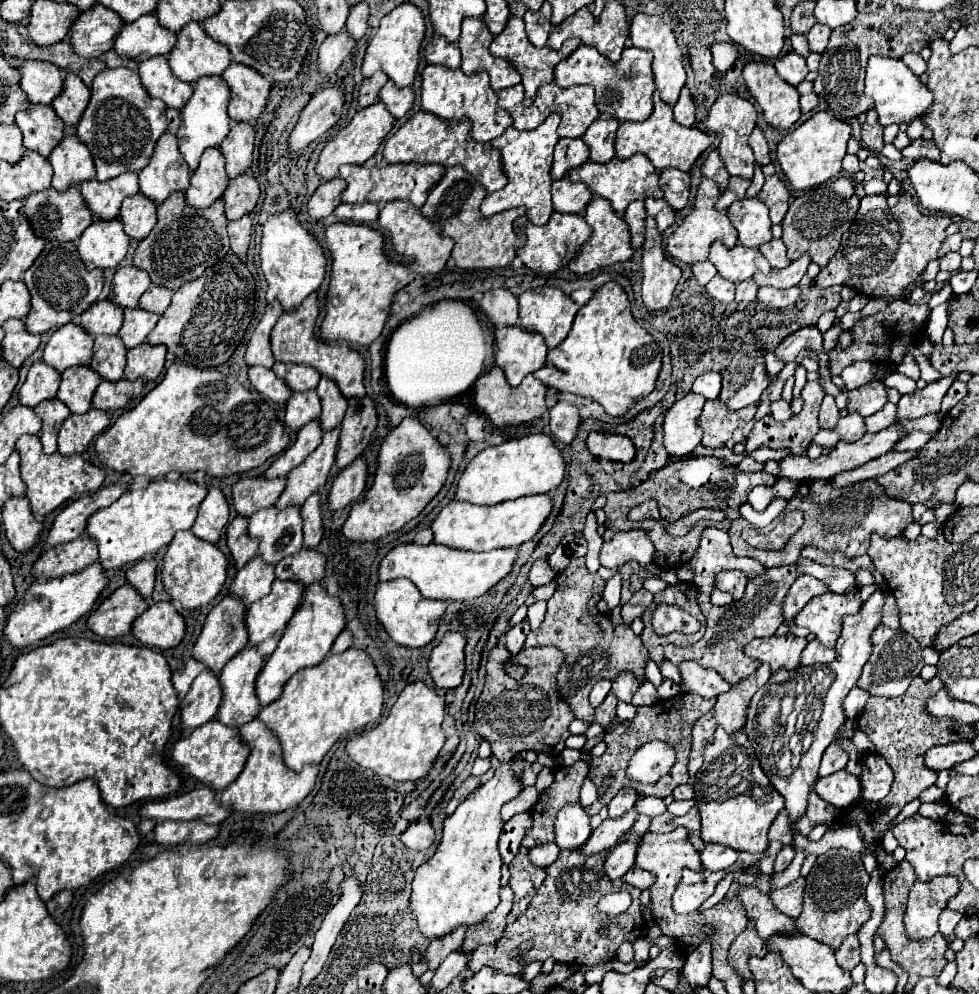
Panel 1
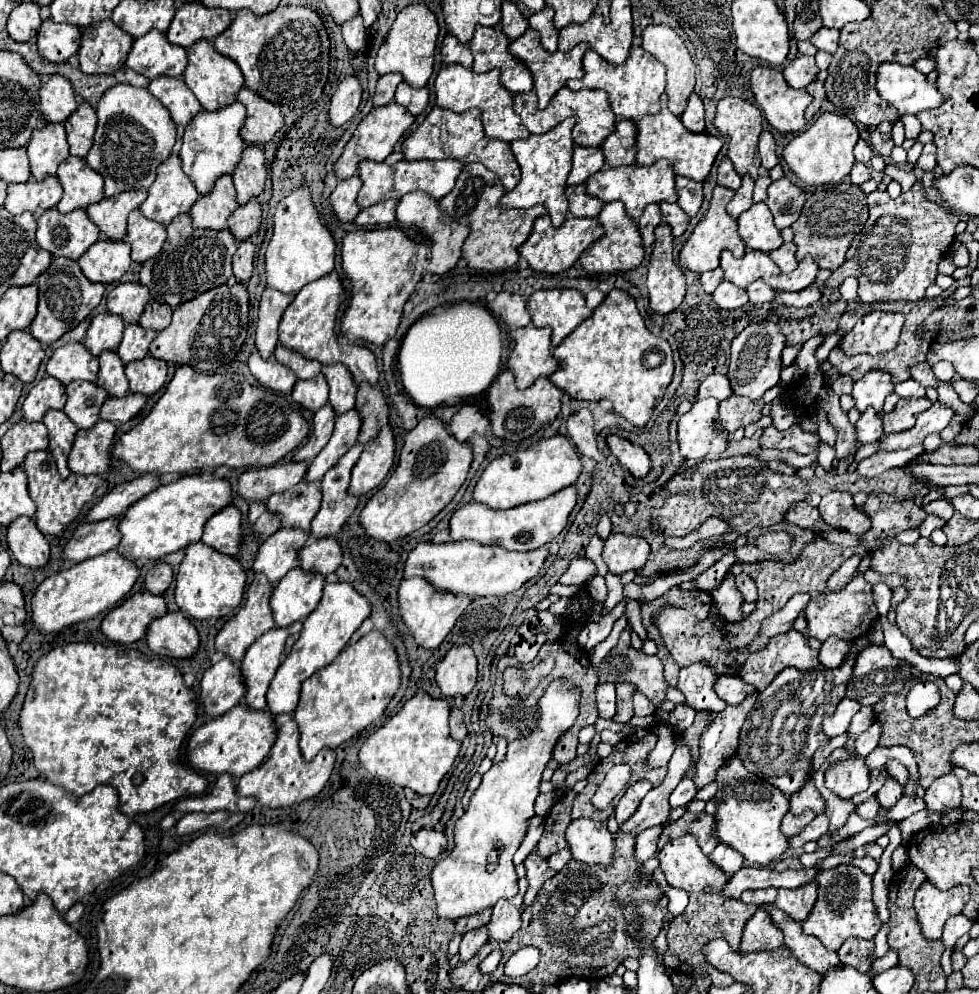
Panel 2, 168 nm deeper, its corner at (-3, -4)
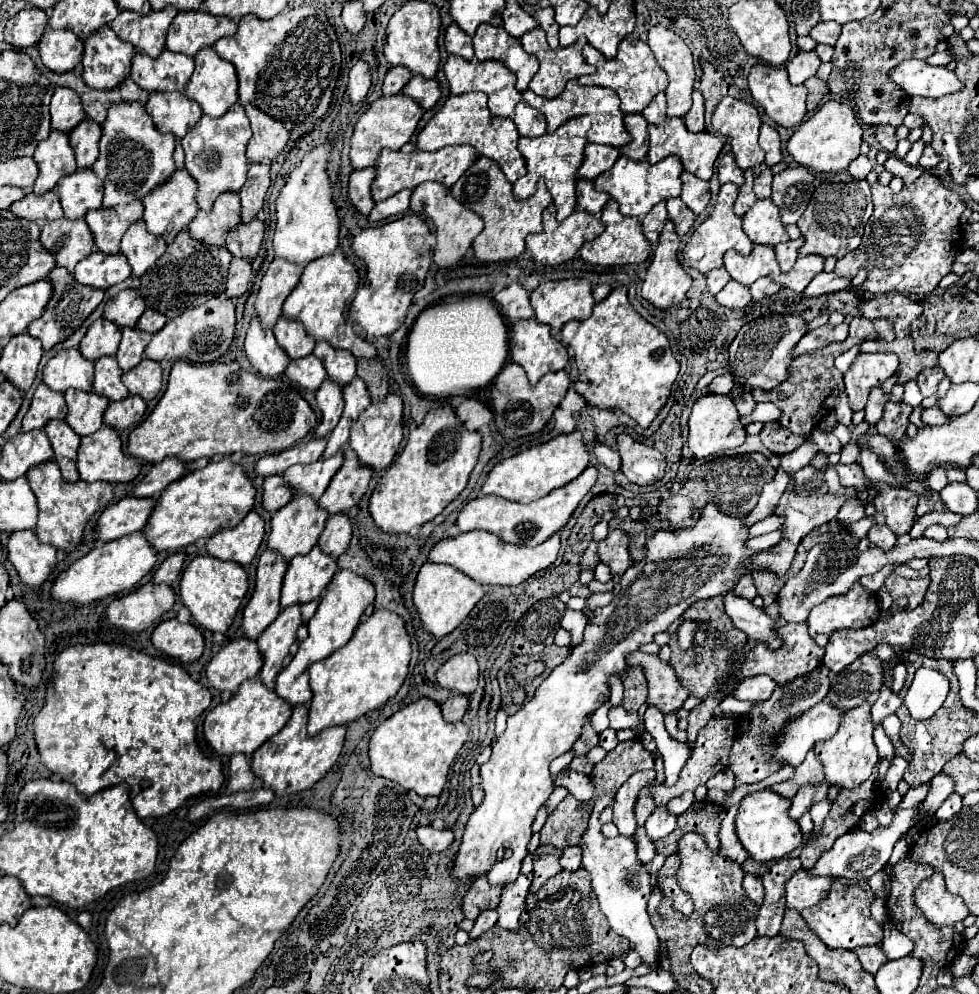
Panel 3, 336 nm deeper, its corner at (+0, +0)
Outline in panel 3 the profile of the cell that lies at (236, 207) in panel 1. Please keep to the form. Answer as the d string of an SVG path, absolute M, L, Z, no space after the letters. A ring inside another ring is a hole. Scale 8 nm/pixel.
M253 219L249 223L237 223L229 233L227 233L227 249L231 251L233 257L247 257L255 259L259 249L261 249L261 239L263 239L265 225L261 219Z

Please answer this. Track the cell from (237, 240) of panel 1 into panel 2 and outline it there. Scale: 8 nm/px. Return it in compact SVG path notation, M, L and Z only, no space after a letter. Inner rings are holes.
M244 241L234 259L232 259L232 267L234 267L234 277L238 283L248 283L250 275L252 275L252 267L254 267L254 243L252 241Z

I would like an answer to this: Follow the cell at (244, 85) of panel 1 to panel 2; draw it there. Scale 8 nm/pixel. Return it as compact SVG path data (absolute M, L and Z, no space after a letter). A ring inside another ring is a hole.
M242 87L236 99L242 105L246 105L246 109L248 109L246 123L240 131L244 143L246 145L266 145L268 141L272 141L274 135L284 125L284 117L282 117L280 107L258 97L248 87Z

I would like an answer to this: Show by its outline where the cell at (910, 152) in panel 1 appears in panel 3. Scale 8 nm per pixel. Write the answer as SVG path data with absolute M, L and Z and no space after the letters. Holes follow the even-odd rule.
M925 145L925 151L923 151L923 155L921 155L921 159L919 159L919 165L923 167L923 169L931 169L931 167L935 167L935 165L939 165L939 157L937 157L937 153L933 151L933 147L931 145Z

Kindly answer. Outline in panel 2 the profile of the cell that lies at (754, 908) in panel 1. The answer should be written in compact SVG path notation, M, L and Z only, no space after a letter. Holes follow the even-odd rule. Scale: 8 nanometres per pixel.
M766 905L766 907L774 919L774 925L778 925L782 929L786 947L798 957L798 961L812 967L820 975L826 975L830 967L842 965L838 959L838 953L828 951L816 937L810 937L802 931L800 921L794 921L792 917L788 917L784 911L776 909L774 905Z

